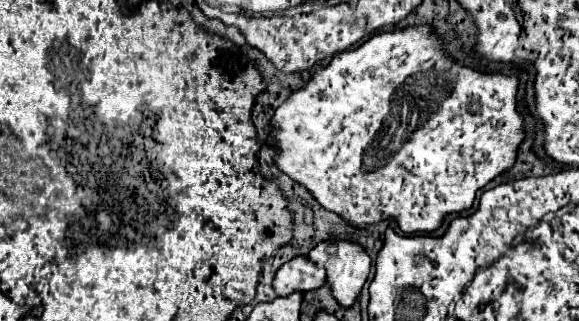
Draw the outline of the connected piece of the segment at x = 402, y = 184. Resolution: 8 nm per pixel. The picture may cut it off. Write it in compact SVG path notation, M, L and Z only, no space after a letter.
M406 27L400 31L376 33L360 47L338 53L328 67L316 71L316 75L310 79L308 85L304 85L304 89L294 91L288 97L288 101L276 109L272 117L272 133L266 141L280 149L280 155L274 161L282 171L290 175L294 181L302 183L324 209L340 213L350 225L366 227L370 223L390 219L408 235L428 233L442 223L446 213L458 213L470 209L476 193L496 175L512 167L516 159L516 149L524 139L522 117L516 111L516 89L518 89L518 77L514 75L502 75L500 72L496 75L482 75L477 70L454 63L444 53L444 45L430 35L428 27Z

